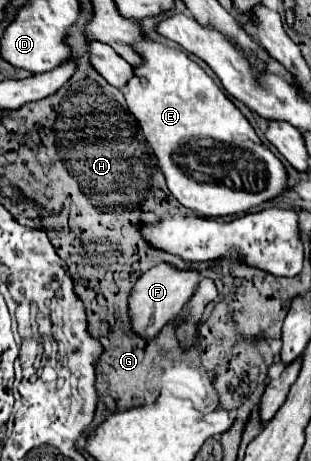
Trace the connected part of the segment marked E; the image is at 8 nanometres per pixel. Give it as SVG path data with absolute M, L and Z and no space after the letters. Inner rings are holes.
M146 40L136 44L136 52L144 56L144 64L134 68L108 44L94 42L90 48L94 68L106 82L120 90L126 86L128 108L154 148L170 192L182 206L216 218L246 212L288 190L284 164L262 144L244 114L186 52ZM132 74L144 76L146 82L142 84Z

